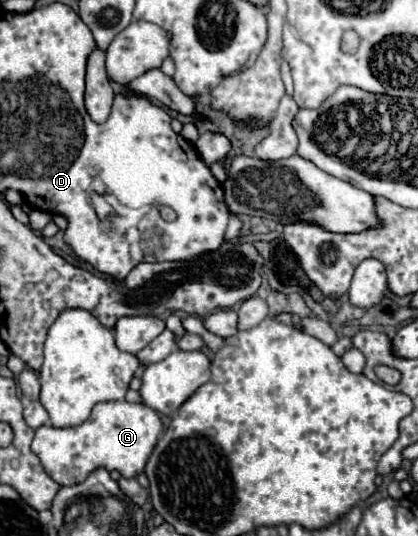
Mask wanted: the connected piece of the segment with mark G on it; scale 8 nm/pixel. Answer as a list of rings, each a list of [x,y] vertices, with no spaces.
[[[123,399],[97,403],[83,425],[61,429],[53,425],[39,427],[31,449],[43,461],[47,475],[59,485],[77,485],[99,467],[105,467],[107,471],[117,469],[123,477],[137,477],[145,469],[147,457],[151,455],[161,431],[163,425],[157,411],[143,403],[127,403]]]

